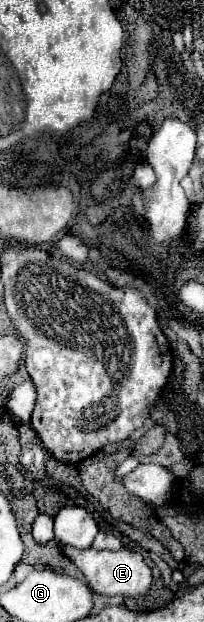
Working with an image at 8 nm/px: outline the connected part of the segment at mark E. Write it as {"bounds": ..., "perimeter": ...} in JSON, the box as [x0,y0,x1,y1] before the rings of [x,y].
{"bounds":[61,545,153,597],"perimeter":[[[63,545],[61,551],[67,559],[71,559],[79,567],[79,571],[87,577],[87,583],[95,593],[139,597],[139,595],[145,595],[151,587],[151,579],[153,579],[151,569],[147,567],[147,563],[143,561],[143,555],[139,551],[131,551],[127,547],[121,547],[119,551],[109,551],[109,549],[97,551],[93,547],[73,549],[73,547],[67,547],[67,545]]]}

